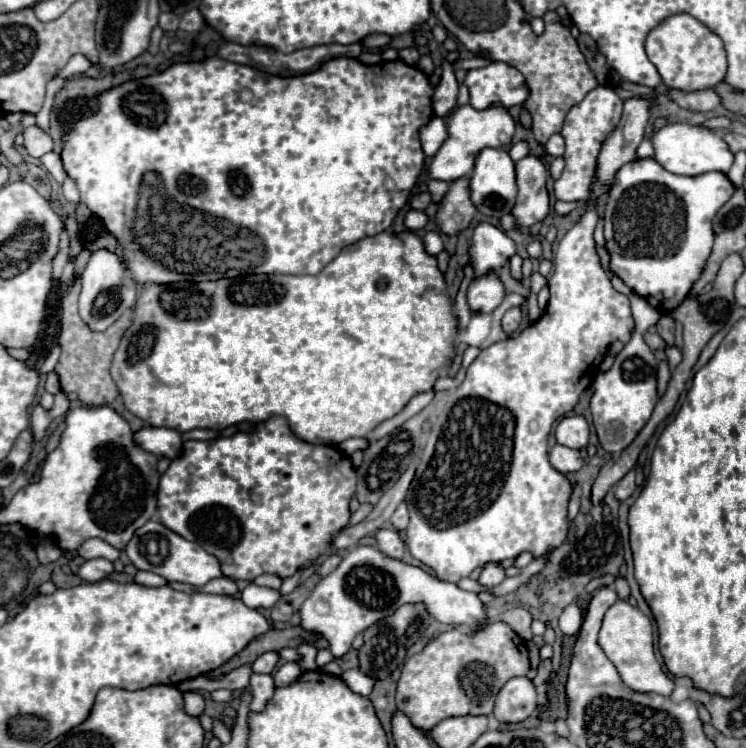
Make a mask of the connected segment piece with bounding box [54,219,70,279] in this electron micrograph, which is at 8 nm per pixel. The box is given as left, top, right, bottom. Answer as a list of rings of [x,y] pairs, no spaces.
[[[62,219],[64,223],[64,229],[62,229],[62,239],[60,239],[60,251],[54,259],[54,279],[60,279],[62,277],[62,267],[64,267],[64,261],[68,257],[68,231],[66,231],[66,219]]]

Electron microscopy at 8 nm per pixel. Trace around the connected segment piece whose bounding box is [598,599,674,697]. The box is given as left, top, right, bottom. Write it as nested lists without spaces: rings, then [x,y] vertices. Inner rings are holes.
[[[618,599],[604,615],[598,643],[608,655],[608,659],[616,665],[622,681],[632,689],[632,691],[652,691],[658,695],[668,697],[674,689],[674,683],[664,675],[662,667],[658,665],[652,649],[652,625],[650,619],[640,613],[638,607],[632,607],[628,601]]]

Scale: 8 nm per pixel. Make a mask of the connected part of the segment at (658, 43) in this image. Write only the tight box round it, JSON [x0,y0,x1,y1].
[646,13,728,93]

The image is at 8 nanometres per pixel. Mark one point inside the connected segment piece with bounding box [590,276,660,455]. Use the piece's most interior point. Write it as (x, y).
(624, 396)

